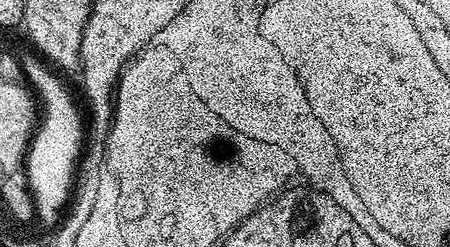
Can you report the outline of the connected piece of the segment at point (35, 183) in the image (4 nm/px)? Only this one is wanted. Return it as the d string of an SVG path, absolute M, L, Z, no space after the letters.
M29 51L18 55L18 61L22 66L26 81L31 82L30 87L40 100L42 109L45 108L45 123L43 121L32 135L31 143L28 145L27 159L25 161L25 177L27 176L28 189L35 202L37 220L49 226L56 225L61 218L59 216L63 206L68 205L68 198L72 195L73 170L75 162L78 163L81 147L83 144L83 126L77 122L66 122L67 92L61 86L58 78L50 74L47 67L36 55Z

